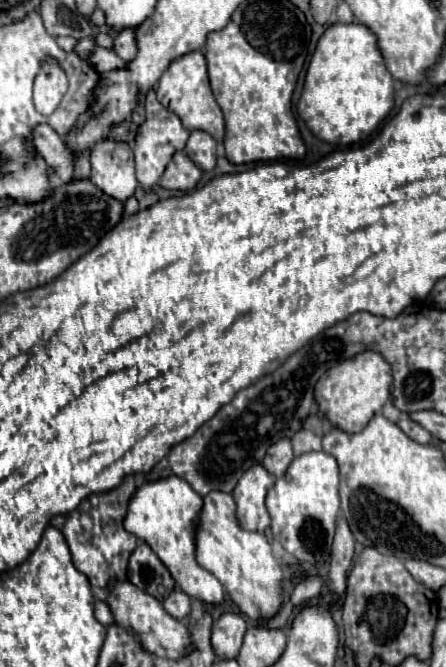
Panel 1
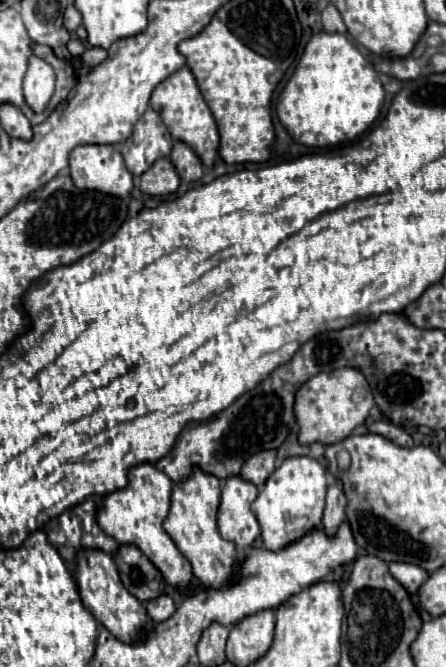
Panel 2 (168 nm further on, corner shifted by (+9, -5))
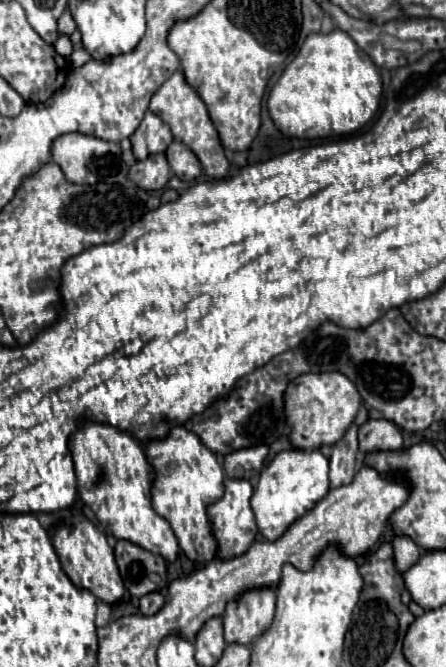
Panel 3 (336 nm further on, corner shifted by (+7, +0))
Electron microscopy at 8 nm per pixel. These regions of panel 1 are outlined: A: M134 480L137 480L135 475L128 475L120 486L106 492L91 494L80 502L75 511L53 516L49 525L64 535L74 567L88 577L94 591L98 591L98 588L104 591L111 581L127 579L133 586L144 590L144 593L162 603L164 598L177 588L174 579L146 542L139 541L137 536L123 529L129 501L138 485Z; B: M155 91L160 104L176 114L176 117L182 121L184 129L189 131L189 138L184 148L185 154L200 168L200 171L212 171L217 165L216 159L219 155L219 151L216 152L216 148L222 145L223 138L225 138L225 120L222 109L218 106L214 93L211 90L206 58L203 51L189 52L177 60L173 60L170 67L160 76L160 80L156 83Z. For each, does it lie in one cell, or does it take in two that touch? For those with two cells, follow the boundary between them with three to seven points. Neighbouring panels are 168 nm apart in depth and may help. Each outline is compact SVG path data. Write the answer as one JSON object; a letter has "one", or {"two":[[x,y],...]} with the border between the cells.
{"A":{"two":[[139,541],[129,554],[126,567],[127,578]]},"B":{"two":[[189,132],[194,129],[201,129],[209,133],[219,144]]}}

